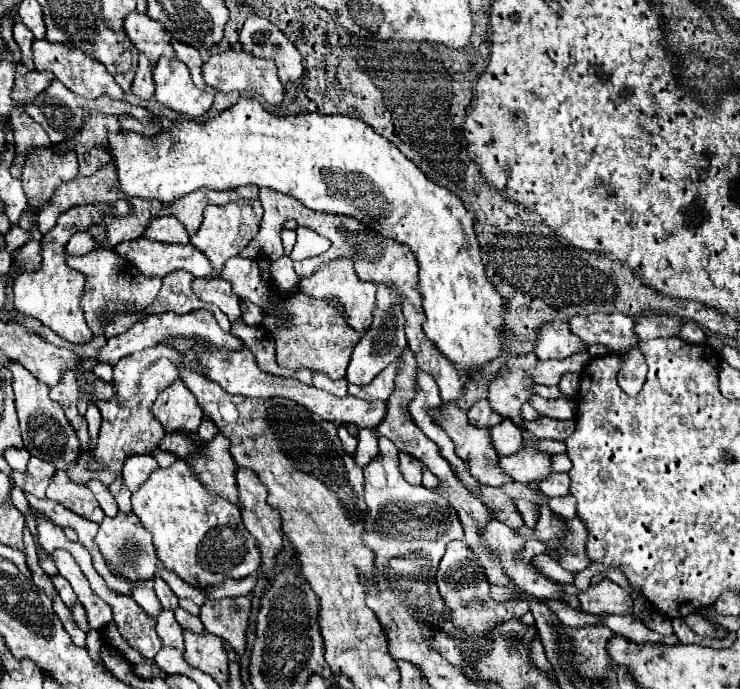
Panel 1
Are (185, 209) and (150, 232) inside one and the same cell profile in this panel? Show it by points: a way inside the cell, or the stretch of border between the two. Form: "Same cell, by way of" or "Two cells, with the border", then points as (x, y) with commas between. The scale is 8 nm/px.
Two cells, with the border (170, 214), (173, 215), (173, 217), (176, 217), (183, 224), (183, 227), (185, 227), (186, 234), (189, 234), (190, 238)

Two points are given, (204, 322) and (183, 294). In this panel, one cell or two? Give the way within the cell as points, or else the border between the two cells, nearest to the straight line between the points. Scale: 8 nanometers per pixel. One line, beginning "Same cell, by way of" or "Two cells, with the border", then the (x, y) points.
Two cells, with the border (155, 314), (173, 312), (177, 313), (177, 315), (185, 315), (185, 313), (192, 313), (198, 308), (205, 308), (213, 313), (223, 331), (230, 332)

